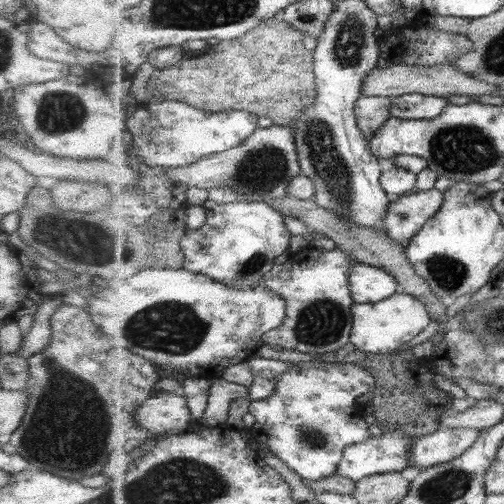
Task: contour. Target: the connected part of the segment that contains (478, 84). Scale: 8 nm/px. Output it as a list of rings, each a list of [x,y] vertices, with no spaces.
[[[391,63],[387,67],[375,67],[363,80],[363,95],[398,97],[401,95],[425,96],[485,96],[499,95],[499,87],[479,80],[465,73],[457,65],[439,64],[439,66],[409,66],[409,64]]]

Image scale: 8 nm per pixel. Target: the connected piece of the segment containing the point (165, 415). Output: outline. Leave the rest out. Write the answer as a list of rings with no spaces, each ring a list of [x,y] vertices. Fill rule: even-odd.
[[[157,391],[138,409],[136,421],[149,434],[161,436],[173,429],[184,429],[194,422],[181,391]]]

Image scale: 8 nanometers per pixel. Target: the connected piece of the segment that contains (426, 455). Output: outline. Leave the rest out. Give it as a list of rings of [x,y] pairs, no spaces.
[[[473,427],[441,428],[434,434],[419,437],[410,453],[411,467],[421,472],[421,469],[460,458],[481,438],[481,429]]]

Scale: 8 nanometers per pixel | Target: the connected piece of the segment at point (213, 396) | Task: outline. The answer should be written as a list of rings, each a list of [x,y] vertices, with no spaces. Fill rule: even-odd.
[[[222,376],[213,377],[212,382],[206,412],[198,422],[201,425],[216,427],[227,422],[234,401],[250,396],[250,388],[228,382]]]

